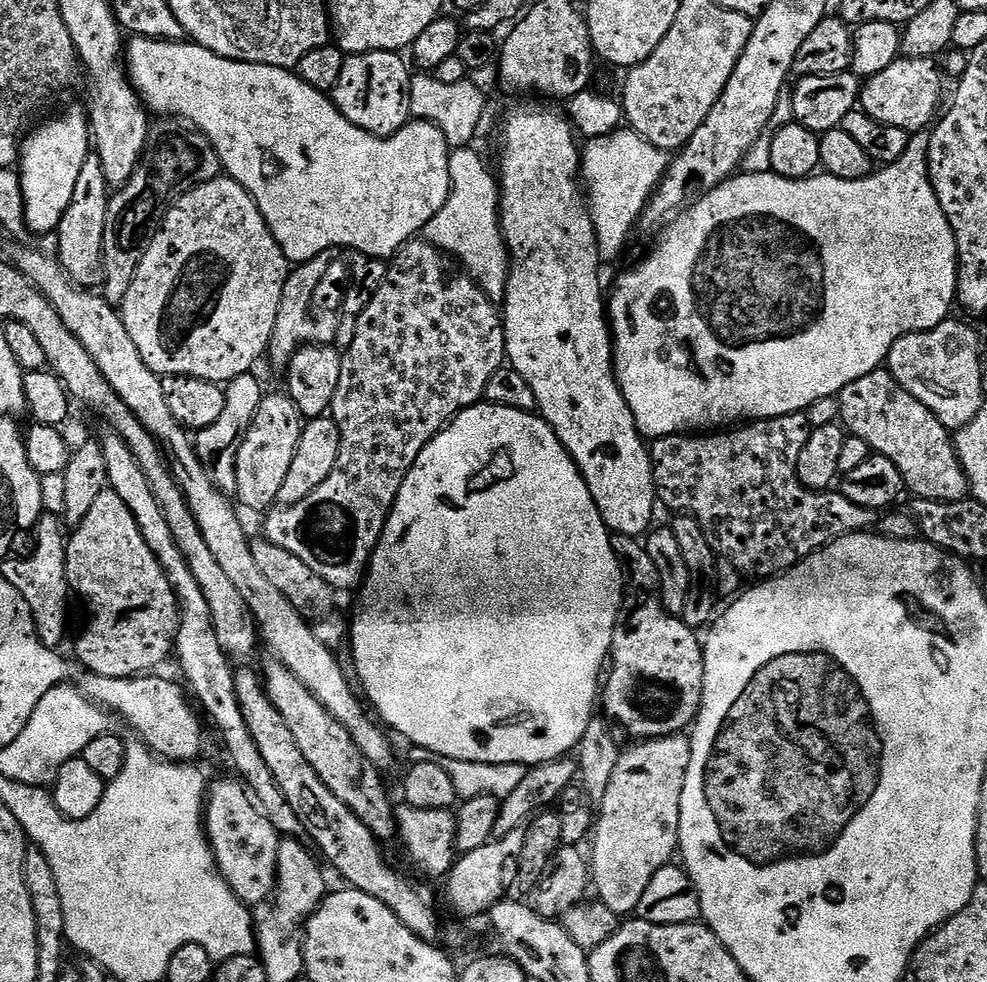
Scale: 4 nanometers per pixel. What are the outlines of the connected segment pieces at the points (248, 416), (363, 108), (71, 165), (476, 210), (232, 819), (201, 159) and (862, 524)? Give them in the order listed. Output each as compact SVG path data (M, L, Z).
M251 374L239 376L227 381L224 388L224 405L222 415L214 426L206 426L199 429L194 436L194 447L200 457L200 463L208 469L213 482L221 492L232 494L236 491L236 459L240 443L244 435L250 430L254 422L254 414L258 414L258 406L265 403L265 385L260 384L258 378Z
M358 52L345 55L342 75L338 78L338 86L334 86L330 95L337 110L347 120L354 122L354 126L358 126L375 136L385 137L394 135L395 132L402 130L410 123L412 116L410 90L413 73L408 72L409 61L407 59L404 61L402 57L403 55L395 52Z
M83 107L72 108L53 120L46 120L25 139L18 161L18 175L24 195L25 225L31 231L33 228L36 232L52 234L71 206L78 174L89 156L90 120Z
M456 150L448 157L450 162L450 186L446 202L434 218L422 229L423 239L429 244L440 249L449 257L457 256L465 264L467 275L479 284L481 290L491 298L493 302L503 301L508 289L508 269L510 257L504 242L504 234L500 230L500 189L497 177L484 165L484 160L473 150Z
M239 779L220 780L209 787L206 792L206 807L204 809L204 826L208 833L208 843L212 845L212 853L216 855L216 865L224 880L232 887L234 894L249 906L257 906L268 896L270 890L270 854L276 853L282 836L276 827L268 820L268 815L254 799L251 791Z
M160 118L148 129L144 157L124 188L111 193L105 222L104 263L135 265L144 257L148 241L156 235L164 217L190 190L221 175L215 146L197 128L179 118Z
M793 414L790 416L776 416L773 420L757 420L747 426L737 427L735 430L720 430L715 434L681 434L678 436L661 436L653 439L650 444L652 458L652 473L654 474L654 486L659 503L668 508L673 508L676 514L692 517L700 524L705 533L710 534L711 539L718 545L719 551L725 552L727 559L745 577L760 576L756 578L771 578L779 576L781 572L789 572L796 564L808 559L822 548L828 547L833 540L841 540L843 536L852 536L855 532L867 532L875 529L878 524L878 516L871 508L859 508L854 502L850 502L844 496L843 491L829 490L827 492L812 492L798 478L798 454L802 446L806 446L810 425L807 415Z

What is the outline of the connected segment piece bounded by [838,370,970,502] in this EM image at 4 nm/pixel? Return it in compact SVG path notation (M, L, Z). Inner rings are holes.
M877 370L850 382L850 386L846 386L838 394L838 399L840 401L839 419L842 421L843 427L851 435L862 438L862 442L866 442L875 455L890 458L890 462L894 462L894 466L898 466L898 471L902 473L904 479L905 489L909 493L913 492L911 494L913 497L938 502L958 502L969 499L968 476L956 456L956 442L953 433L938 420L930 409L922 406L922 402L918 402L918 398L914 398L914 394L907 392L892 377L891 372Z

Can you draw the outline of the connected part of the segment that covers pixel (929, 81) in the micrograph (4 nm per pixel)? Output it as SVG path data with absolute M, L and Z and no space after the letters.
M897 58L893 64L886 66L886 70L863 81L859 107L870 114L870 118L886 126L898 126L909 134L927 129L941 111L940 95L944 92L945 77L942 75L941 65L936 63L935 59Z

